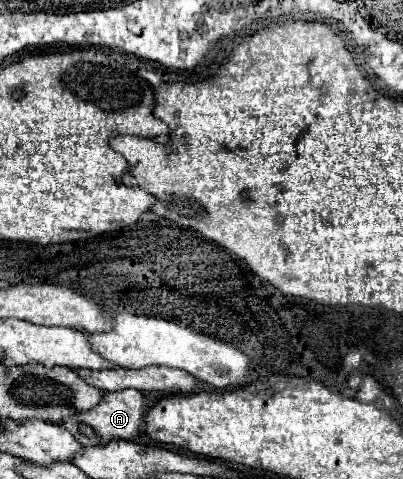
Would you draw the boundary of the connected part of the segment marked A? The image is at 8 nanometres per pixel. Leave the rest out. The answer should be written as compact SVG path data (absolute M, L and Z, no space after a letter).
M127 388L123 392L107 392L103 404L97 404L95 410L83 412L83 416L71 416L63 426L81 440L83 446L105 446L111 440L135 440L141 434L143 420L147 412L147 400L139 390Z

